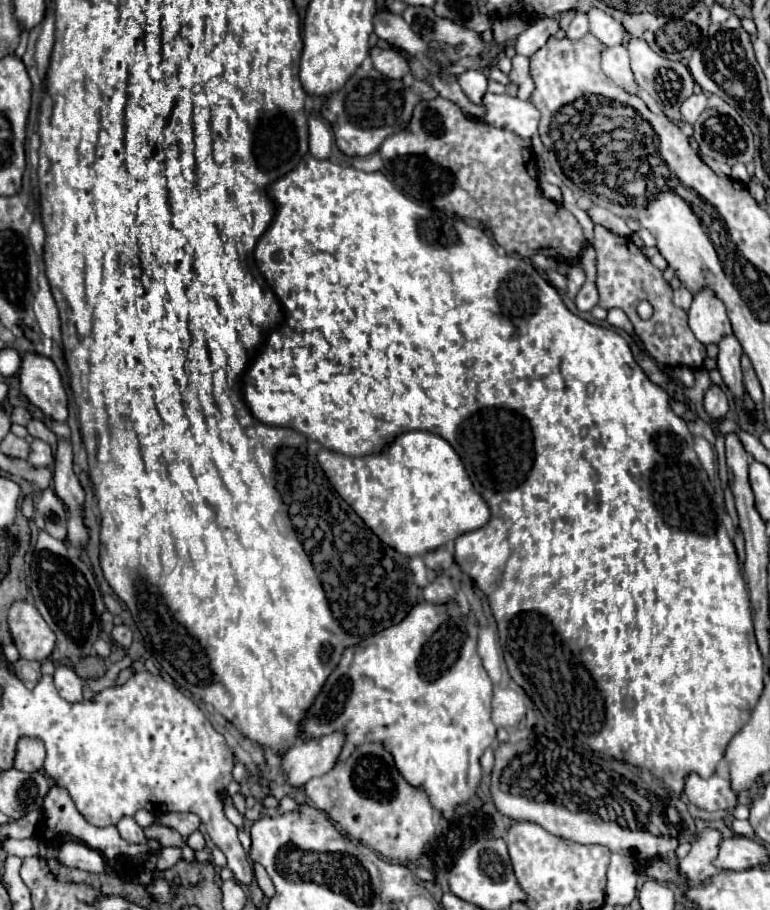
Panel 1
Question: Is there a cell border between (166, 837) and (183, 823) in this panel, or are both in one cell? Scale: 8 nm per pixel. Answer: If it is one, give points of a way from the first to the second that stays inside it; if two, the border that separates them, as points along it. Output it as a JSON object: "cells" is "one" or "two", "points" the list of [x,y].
{"cells":"two","points":[[156,821],[161,826],[166,826],[167,828],[172,828],[173,830],[179,832],[185,844]]}

